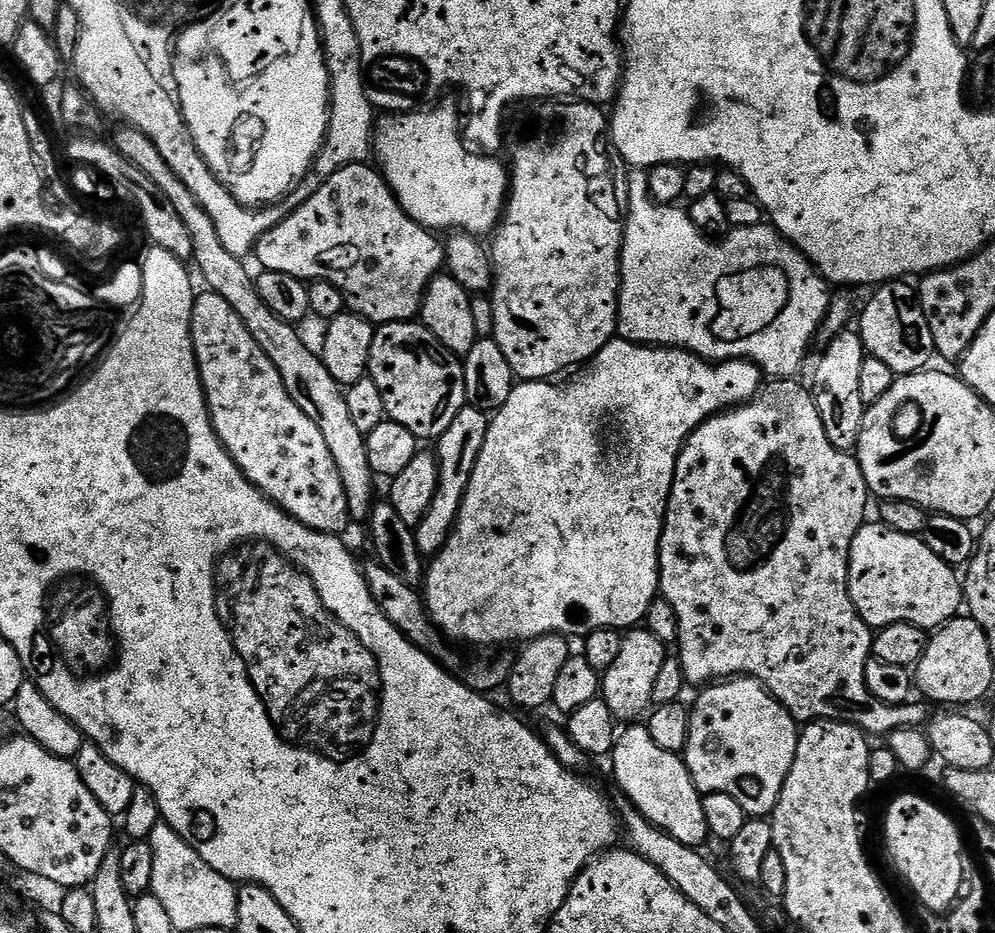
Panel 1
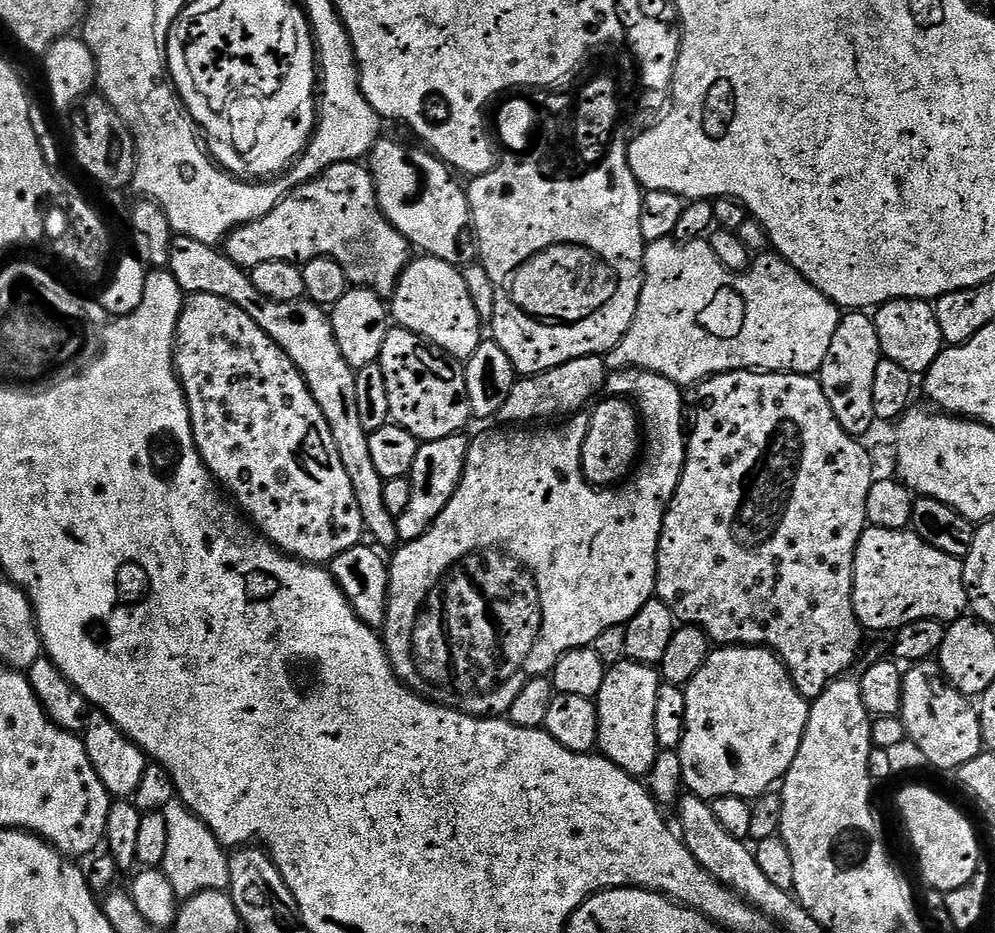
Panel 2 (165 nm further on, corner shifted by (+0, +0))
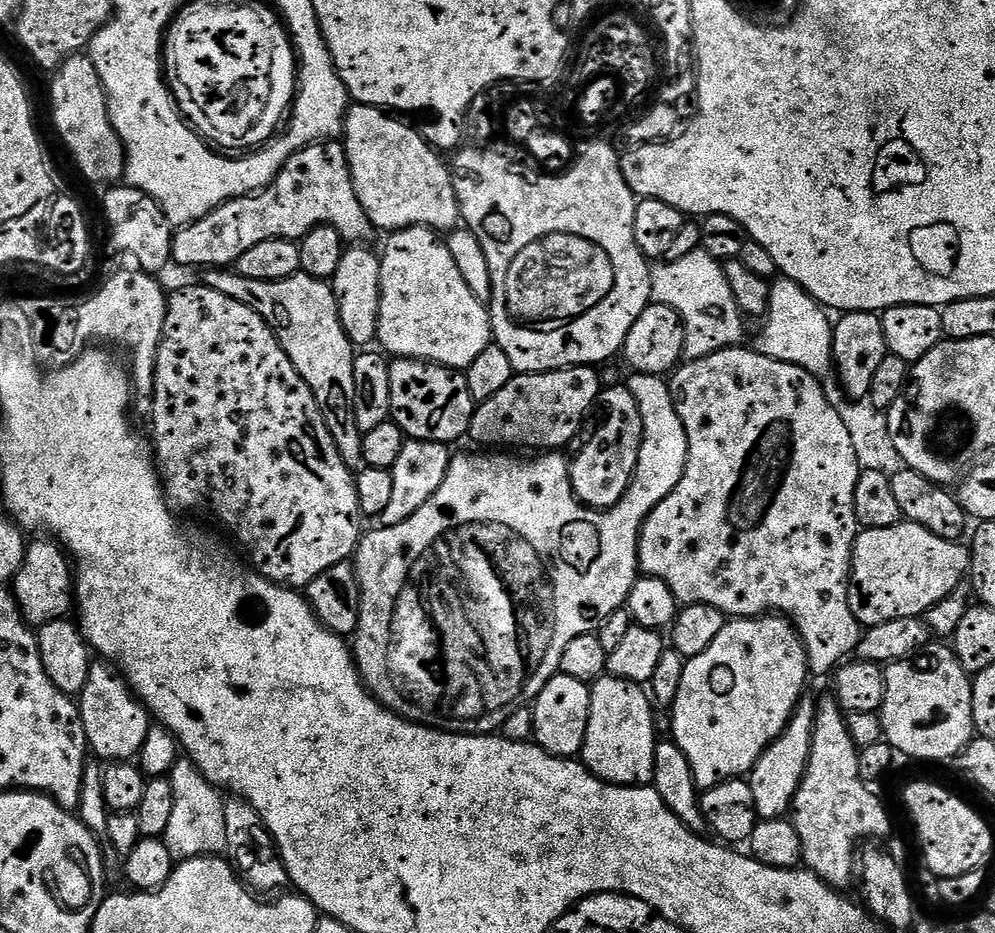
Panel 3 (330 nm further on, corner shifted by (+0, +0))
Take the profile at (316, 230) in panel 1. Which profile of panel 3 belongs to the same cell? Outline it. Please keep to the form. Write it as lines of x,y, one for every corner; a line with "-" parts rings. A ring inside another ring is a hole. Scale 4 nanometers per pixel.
325,142
323,144
311,144
302,150
298,150
288,159
286,166
278,174
278,178
263,192
250,196
243,196
237,200
226,202
218,206
206,218
202,218
193,224
187,224
179,229
172,237
172,260
180,263
184,268
200,268
199,270
224,270
235,265
246,250
258,246
258,242
270,242
270,238
279,240
303,240
305,234
324,224
332,225
334,230
345,242
352,246
360,246
374,235
374,229
362,202
358,202
358,194
354,190
354,182
350,174
348,159
344,153
343,143

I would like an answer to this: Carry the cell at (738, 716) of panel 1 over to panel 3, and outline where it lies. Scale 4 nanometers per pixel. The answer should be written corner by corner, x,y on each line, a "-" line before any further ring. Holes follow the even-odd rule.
779,614
729,619
722,634
702,654
685,663
682,686
678,686
678,698
670,709
671,739
686,756
697,789
707,790
724,780
747,777
761,754
786,730
800,697
805,695
807,680
808,655
791,620

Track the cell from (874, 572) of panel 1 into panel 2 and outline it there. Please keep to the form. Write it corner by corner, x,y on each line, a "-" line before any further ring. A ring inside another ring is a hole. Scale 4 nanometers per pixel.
865,527
852,567
852,605
861,629
888,632
922,618
951,622
969,611
961,557
934,550
911,530

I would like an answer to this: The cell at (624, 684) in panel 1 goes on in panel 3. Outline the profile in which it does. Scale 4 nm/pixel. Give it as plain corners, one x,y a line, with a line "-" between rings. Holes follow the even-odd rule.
607,674
599,680
591,681
590,722
586,726
586,742
582,753
582,763
600,780
608,784
627,784
629,786
648,786
653,783
655,748
658,743
656,724
652,721
653,701
643,687
629,680
614,678

